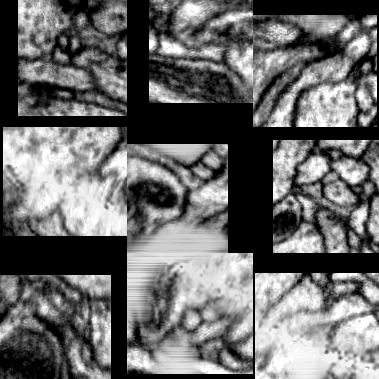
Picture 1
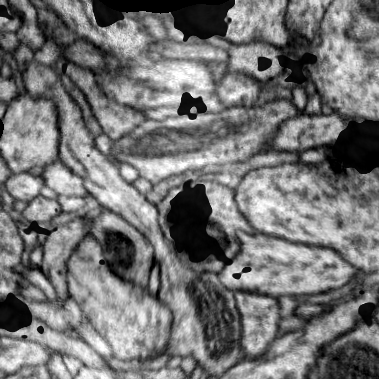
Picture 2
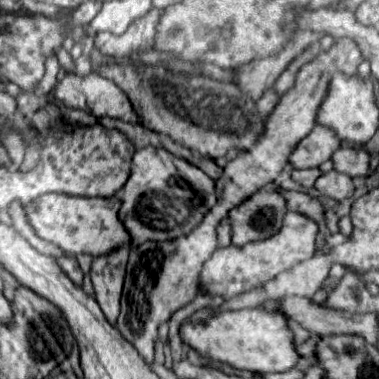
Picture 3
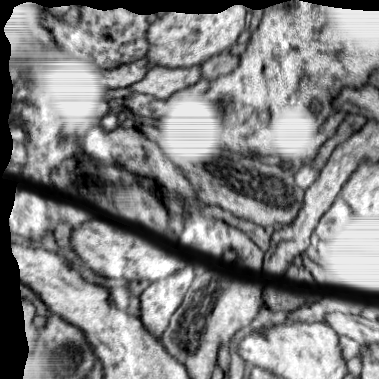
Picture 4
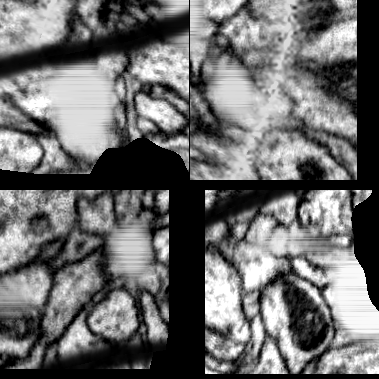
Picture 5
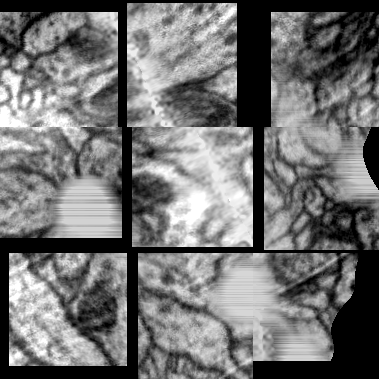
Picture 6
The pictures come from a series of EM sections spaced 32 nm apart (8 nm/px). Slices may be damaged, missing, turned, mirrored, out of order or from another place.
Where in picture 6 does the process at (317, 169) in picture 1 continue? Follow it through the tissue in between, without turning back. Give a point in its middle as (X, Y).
(292, 145)

